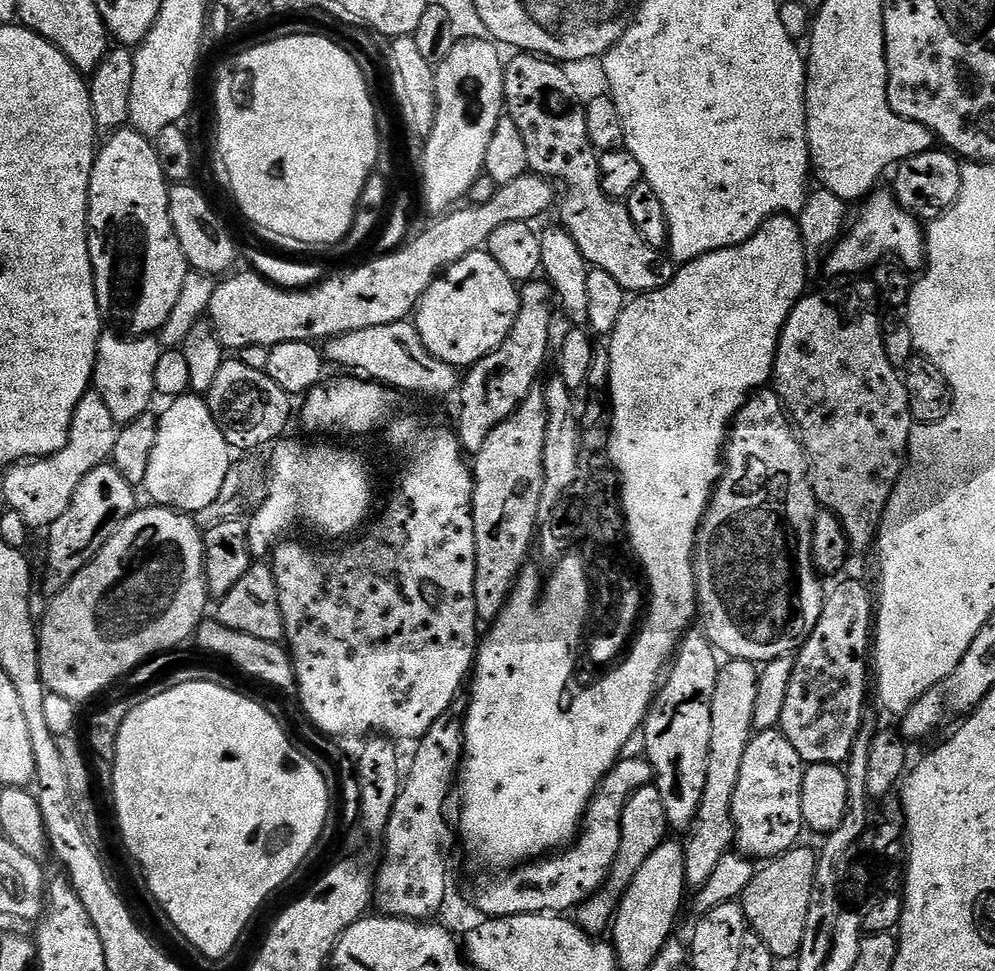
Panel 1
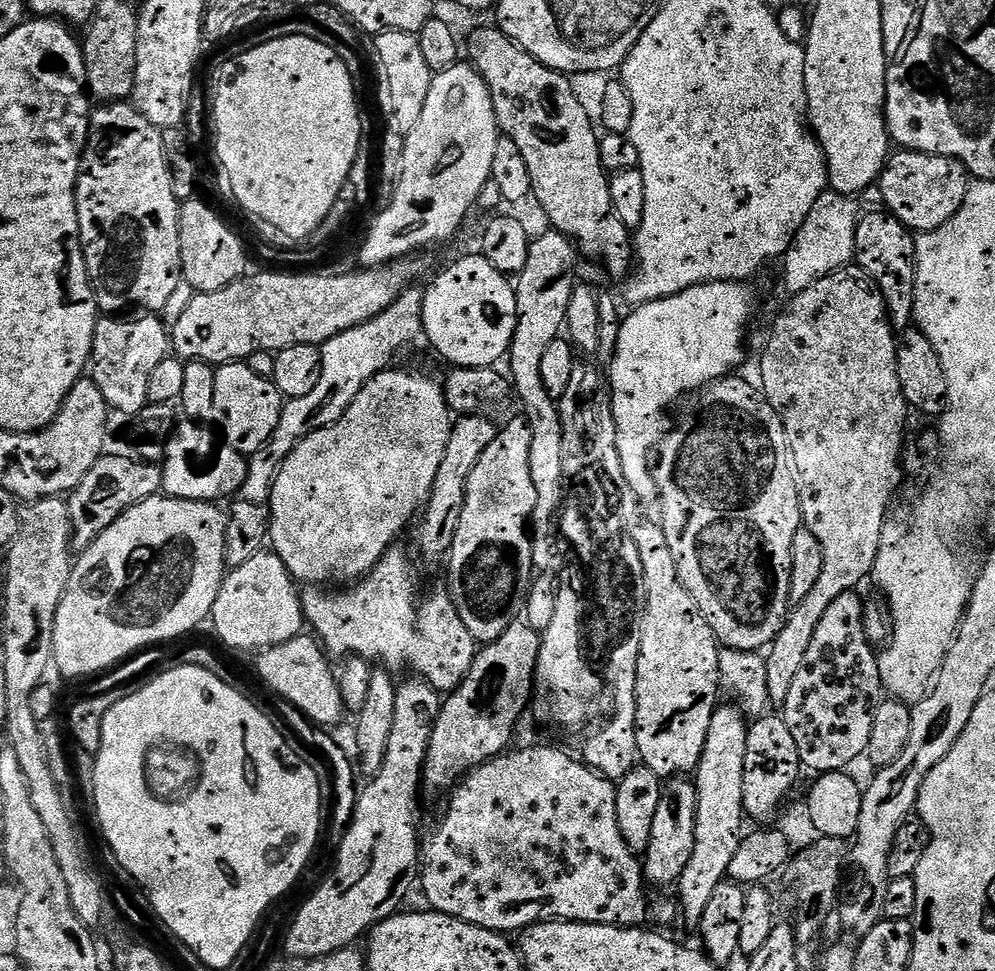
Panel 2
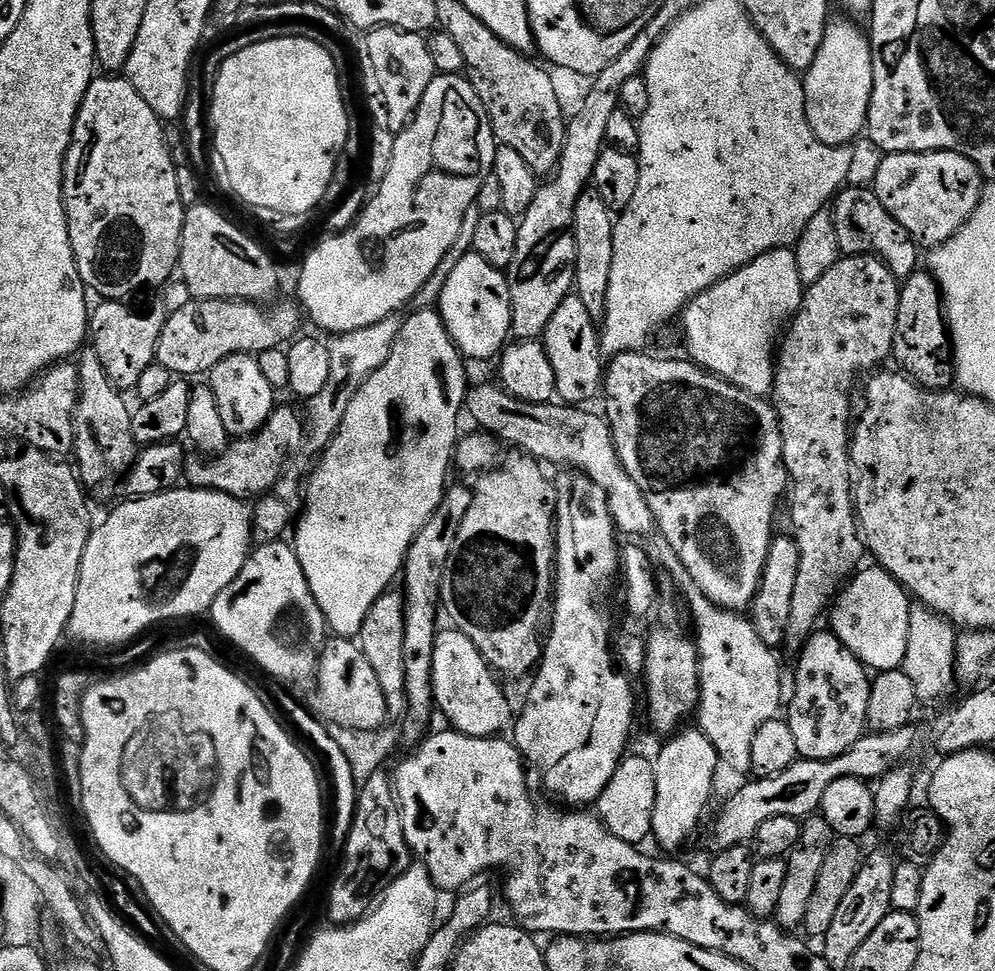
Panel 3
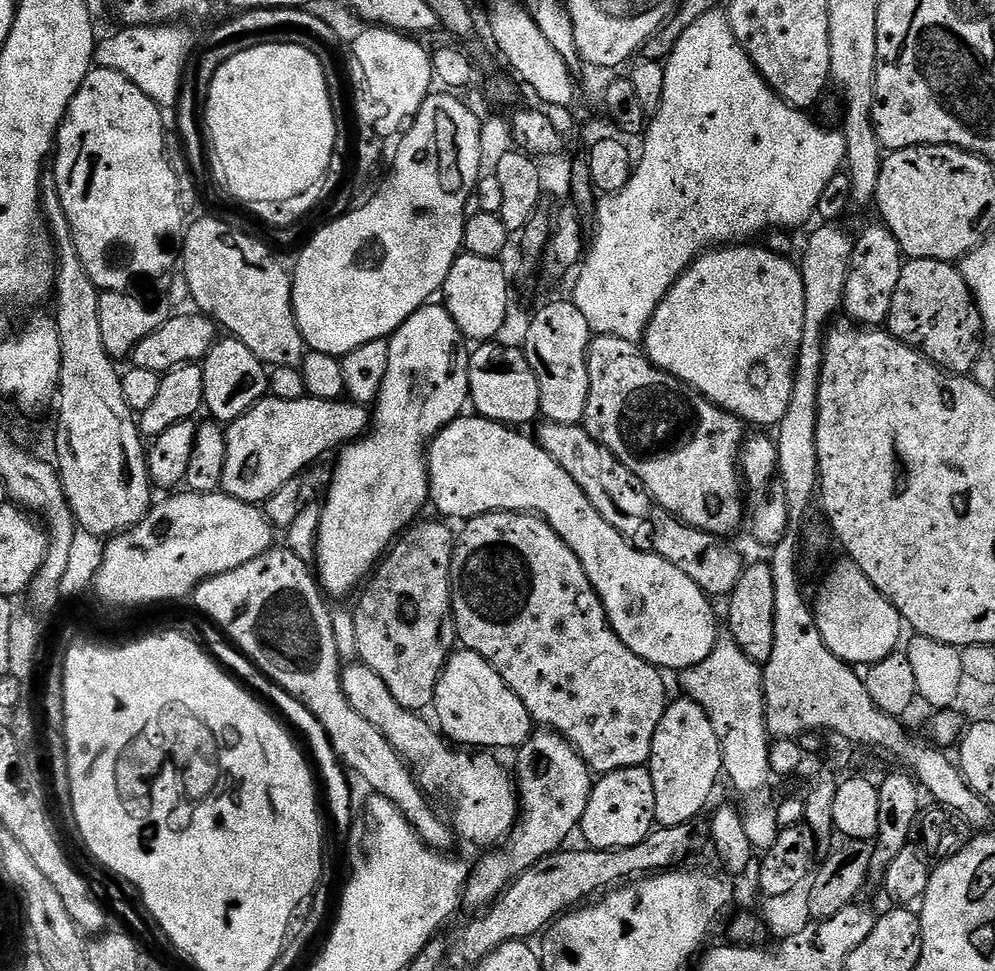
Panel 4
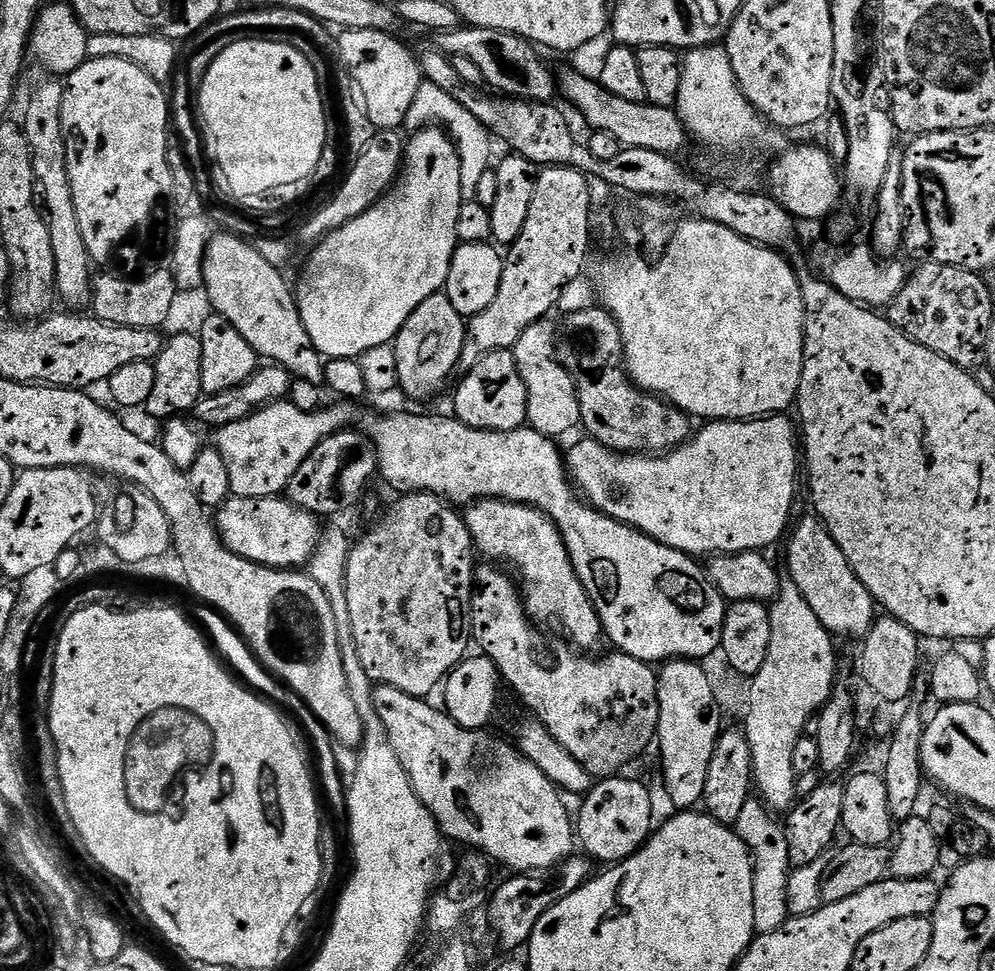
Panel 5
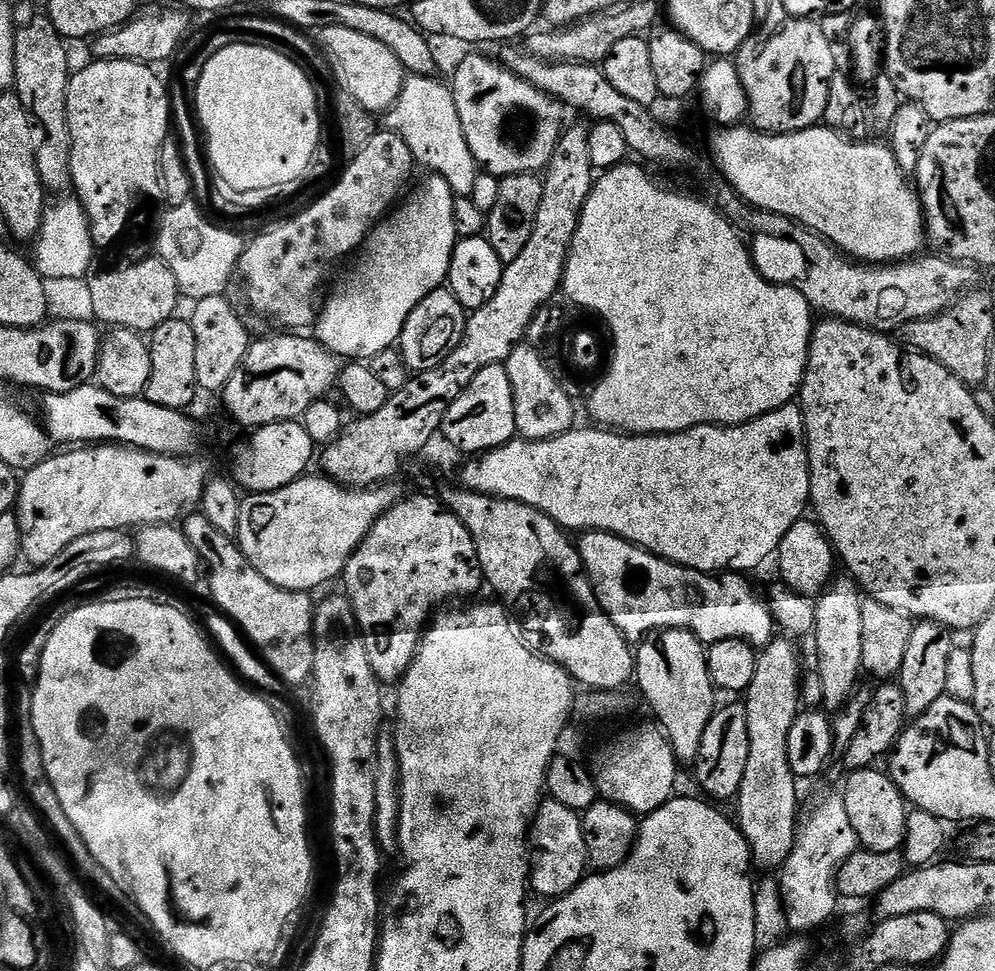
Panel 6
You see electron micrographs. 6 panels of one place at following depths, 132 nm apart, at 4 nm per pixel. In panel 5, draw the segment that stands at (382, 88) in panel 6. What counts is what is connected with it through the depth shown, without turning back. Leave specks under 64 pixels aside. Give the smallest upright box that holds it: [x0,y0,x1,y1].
[338,28,422,129]

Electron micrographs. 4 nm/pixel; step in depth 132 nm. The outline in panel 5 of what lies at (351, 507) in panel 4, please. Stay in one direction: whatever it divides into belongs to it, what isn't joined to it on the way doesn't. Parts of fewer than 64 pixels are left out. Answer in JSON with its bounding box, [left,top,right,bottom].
[394,294,465,400]

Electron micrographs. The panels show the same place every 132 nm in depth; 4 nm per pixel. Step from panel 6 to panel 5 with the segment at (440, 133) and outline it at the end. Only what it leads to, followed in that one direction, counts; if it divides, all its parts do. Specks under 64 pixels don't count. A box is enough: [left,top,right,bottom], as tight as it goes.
[403,82,494,202]

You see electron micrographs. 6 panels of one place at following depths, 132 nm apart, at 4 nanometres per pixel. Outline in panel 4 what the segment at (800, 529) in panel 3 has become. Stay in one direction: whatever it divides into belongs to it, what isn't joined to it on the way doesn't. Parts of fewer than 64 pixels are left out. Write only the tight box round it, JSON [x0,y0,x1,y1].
[842,222,906,326]

